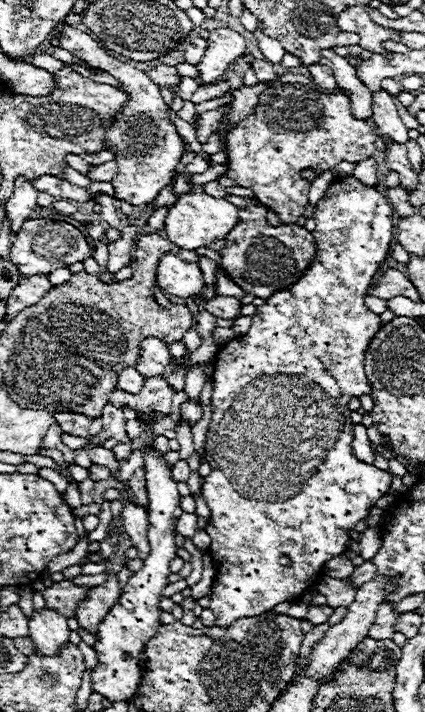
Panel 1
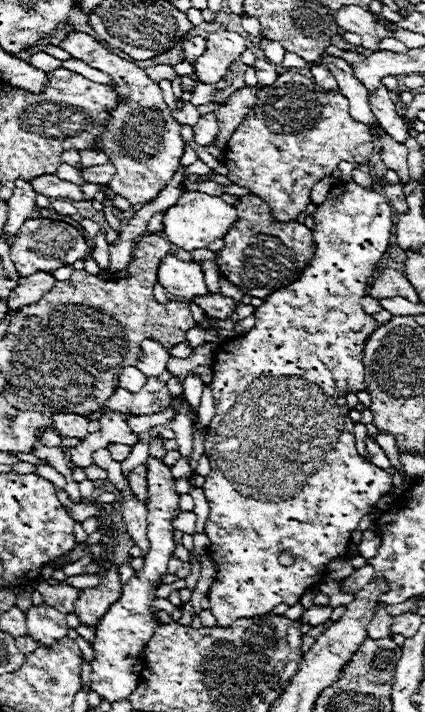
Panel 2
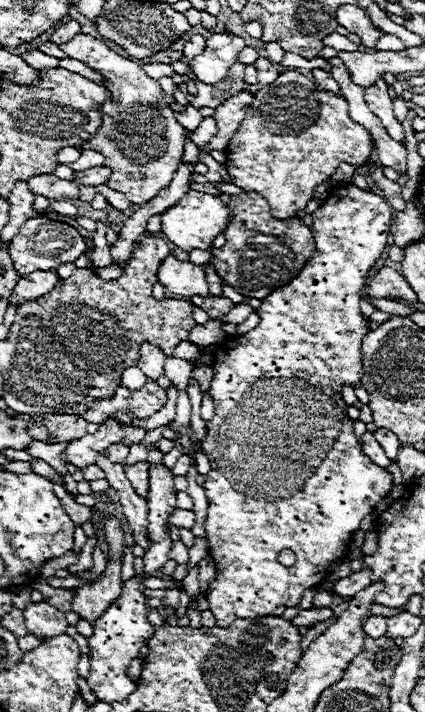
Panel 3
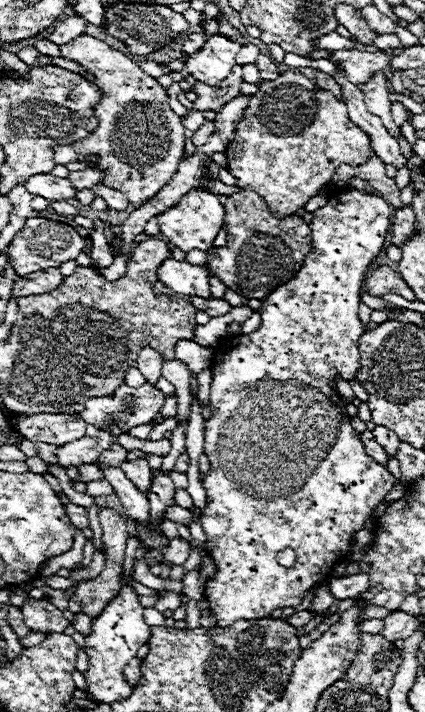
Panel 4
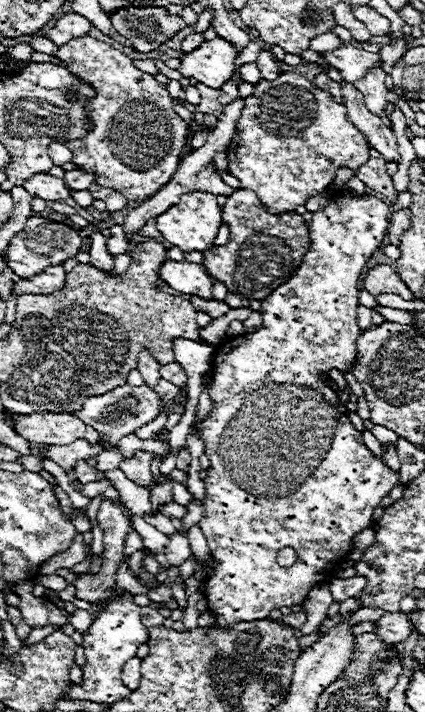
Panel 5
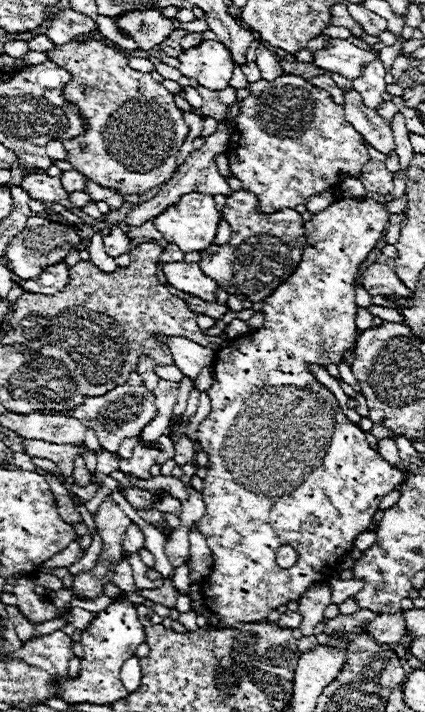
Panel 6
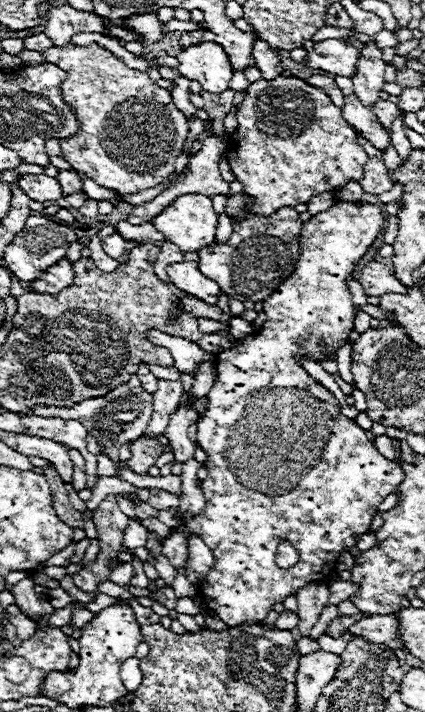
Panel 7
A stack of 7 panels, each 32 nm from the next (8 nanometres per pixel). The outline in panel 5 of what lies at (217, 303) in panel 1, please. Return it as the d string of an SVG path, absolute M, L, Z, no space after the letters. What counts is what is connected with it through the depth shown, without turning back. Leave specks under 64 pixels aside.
M192 296L192 298L190 298L190 304L194 306L196 312L204 312L204 314L208 314L208 316L212 316L212 318L220 318L220 316L224 316L224 314L230 310L226 302L202 300L202 298L198 298L198 296Z

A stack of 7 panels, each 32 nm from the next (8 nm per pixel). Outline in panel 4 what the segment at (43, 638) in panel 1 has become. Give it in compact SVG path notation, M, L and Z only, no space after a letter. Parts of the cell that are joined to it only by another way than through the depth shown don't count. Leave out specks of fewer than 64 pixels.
M26 596L22 604L22 616L26 620L26 626L30 630L50 630L50 632L64 632L64 628L70 624L62 610L58 610L48 600L34 600L32 596Z

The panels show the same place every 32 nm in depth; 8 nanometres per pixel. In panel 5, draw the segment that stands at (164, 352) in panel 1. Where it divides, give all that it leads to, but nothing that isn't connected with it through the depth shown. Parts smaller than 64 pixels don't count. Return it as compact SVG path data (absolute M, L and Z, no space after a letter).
M142 352L142 356L138 356L138 372L142 374L144 382L150 386L150 388L156 388L158 380L160 380L160 374L158 374L158 368L160 364L156 364L156 360L150 356L150 352Z

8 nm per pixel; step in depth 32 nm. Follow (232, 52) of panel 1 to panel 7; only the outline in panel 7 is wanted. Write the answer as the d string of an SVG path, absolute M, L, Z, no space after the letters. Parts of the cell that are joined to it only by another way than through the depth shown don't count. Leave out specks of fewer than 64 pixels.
M204 42L184 48L176 58L180 62L180 76L196 80L210 94L220 94L228 90L232 66L226 52L216 42Z

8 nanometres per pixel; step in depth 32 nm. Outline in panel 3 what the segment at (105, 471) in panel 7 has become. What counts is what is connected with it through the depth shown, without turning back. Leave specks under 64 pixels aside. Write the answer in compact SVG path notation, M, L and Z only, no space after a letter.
M112 444L104 454L106 454L106 458L108 458L112 464L122 464L122 462L126 460L128 452L130 452L130 450L128 450L124 444Z

